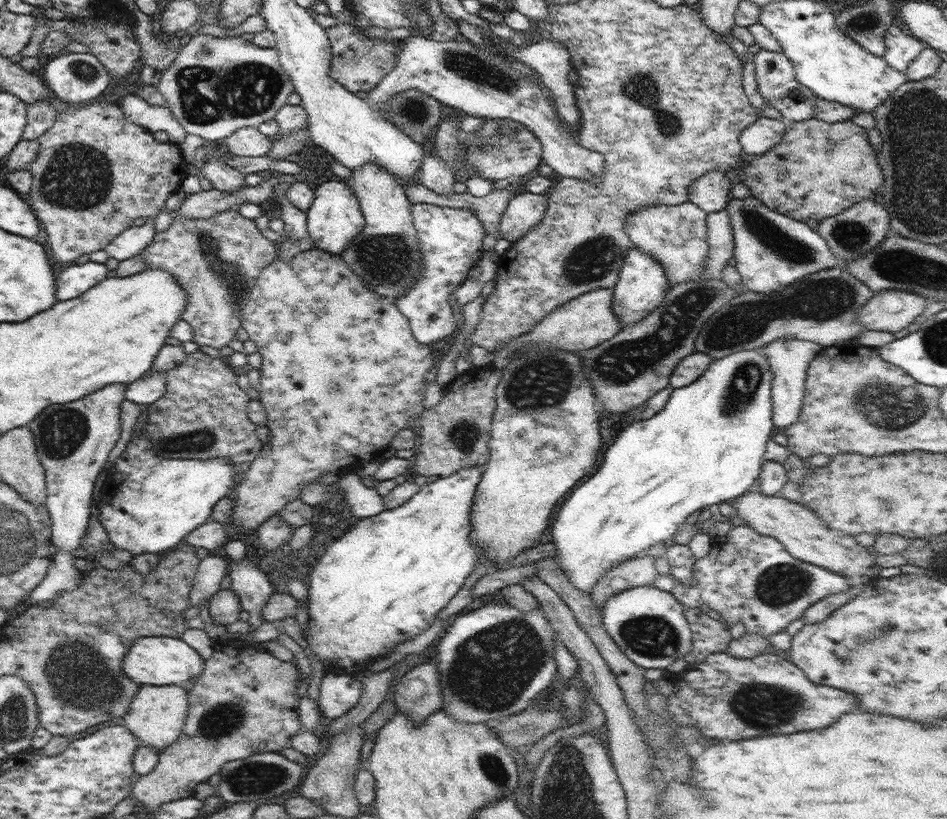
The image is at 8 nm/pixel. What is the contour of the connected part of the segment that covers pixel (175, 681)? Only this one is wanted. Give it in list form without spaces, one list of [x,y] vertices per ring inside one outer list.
[[[169,636],[138,637],[123,658],[124,674],[140,685],[150,684],[189,686],[204,671],[204,661],[184,640]]]

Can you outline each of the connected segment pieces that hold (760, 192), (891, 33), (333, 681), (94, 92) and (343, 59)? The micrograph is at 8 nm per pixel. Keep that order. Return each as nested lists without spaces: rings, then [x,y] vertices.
[[[816,118],[787,122],[784,137],[774,150],[746,160],[744,184],[753,196],[776,212],[804,222],[810,218],[821,221],[836,216],[860,200],[874,198],[874,193],[880,191],[884,183],[877,156],[870,145],[868,130],[857,126],[851,119],[838,124]]]
[[[898,22],[886,29],[885,42],[884,60],[902,74],[905,74],[912,59],[915,59],[926,47],[922,41],[917,40]]]
[[[327,673],[320,685],[318,706],[325,722],[332,721],[360,700],[364,685],[350,674]]]
[[[62,52],[60,56],[50,60],[43,68],[39,69],[41,77],[52,95],[58,96],[69,106],[86,105],[96,98],[102,98],[104,90],[111,84],[112,77],[104,65],[90,53]]]
[[[340,19],[334,26],[325,28],[331,44],[332,67],[330,78],[342,84],[350,92],[369,92],[390,73],[398,62],[398,55],[404,50],[402,41],[387,41],[380,38],[370,38],[363,28],[351,25]]]

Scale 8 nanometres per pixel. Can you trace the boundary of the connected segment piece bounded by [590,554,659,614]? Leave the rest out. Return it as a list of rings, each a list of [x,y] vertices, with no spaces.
[[[646,555],[637,556],[614,565],[612,569],[600,577],[594,588],[591,589],[591,598],[603,611],[607,598],[624,592],[626,589],[638,588],[640,586],[652,585],[659,575],[655,567],[656,558]]]

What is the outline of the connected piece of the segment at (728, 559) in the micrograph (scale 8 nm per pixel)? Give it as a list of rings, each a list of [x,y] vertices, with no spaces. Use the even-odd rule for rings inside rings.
[[[736,526],[724,536],[712,536],[711,541],[712,548],[708,556],[698,558],[693,565],[692,584],[683,585],[680,580],[675,580],[671,594],[686,608],[708,605],[710,613],[729,627],[741,622],[746,631],[769,637],[786,631],[794,620],[803,617],[806,610],[818,600],[851,588],[846,576],[794,558],[778,539],[756,532],[751,526]]]

